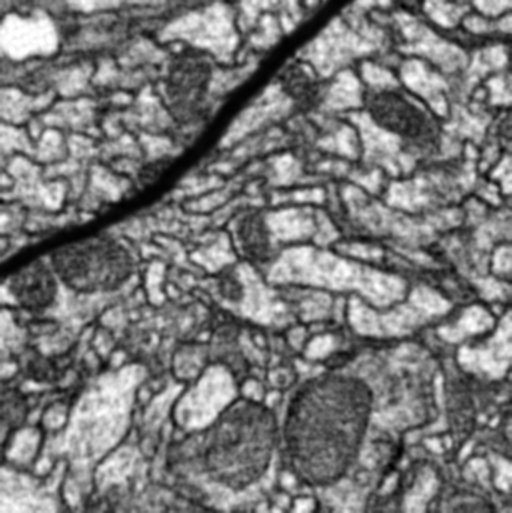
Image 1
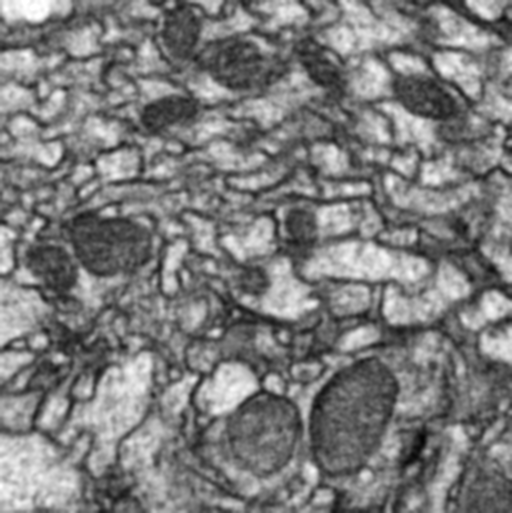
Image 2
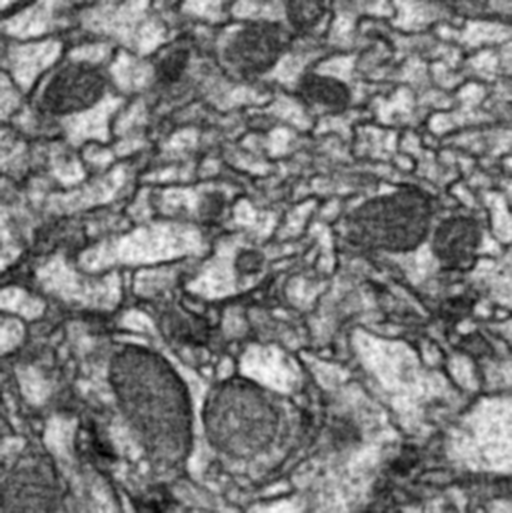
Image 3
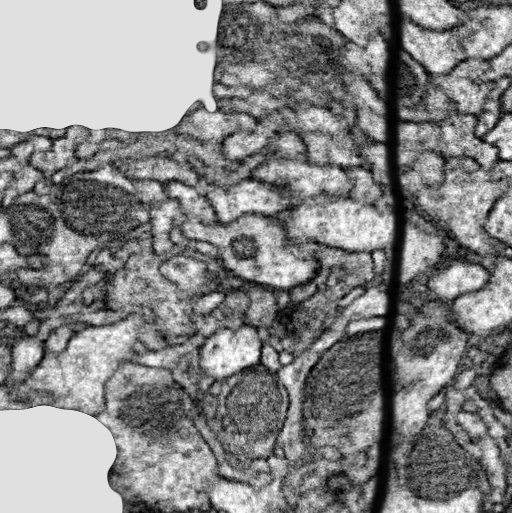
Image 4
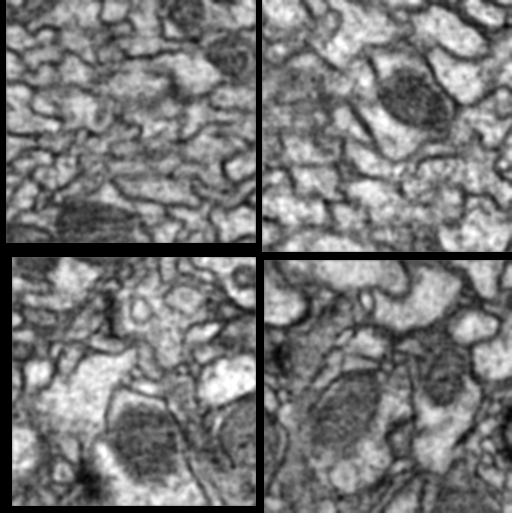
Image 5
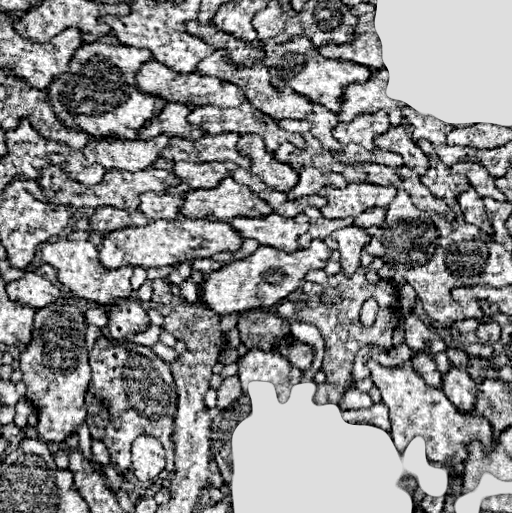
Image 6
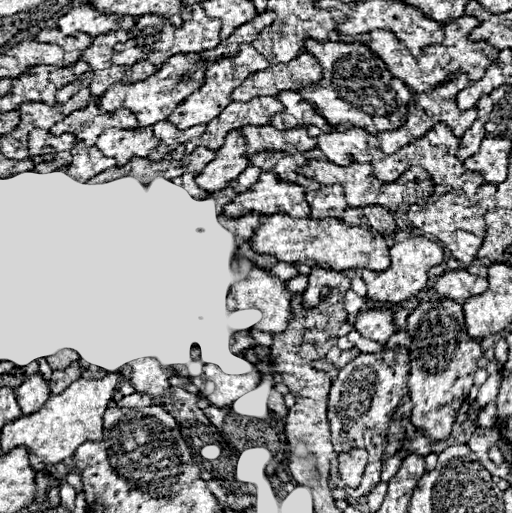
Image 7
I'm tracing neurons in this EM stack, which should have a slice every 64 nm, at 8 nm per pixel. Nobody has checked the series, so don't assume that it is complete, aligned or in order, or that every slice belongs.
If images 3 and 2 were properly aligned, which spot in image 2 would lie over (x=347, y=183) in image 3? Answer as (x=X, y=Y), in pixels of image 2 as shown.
(x=147, y=200)

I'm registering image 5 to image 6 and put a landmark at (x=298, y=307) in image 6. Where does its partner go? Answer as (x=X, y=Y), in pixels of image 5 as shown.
(x=213, y=307)

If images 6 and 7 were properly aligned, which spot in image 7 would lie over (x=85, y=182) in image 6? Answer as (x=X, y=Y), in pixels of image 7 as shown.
(x=392, y=185)

